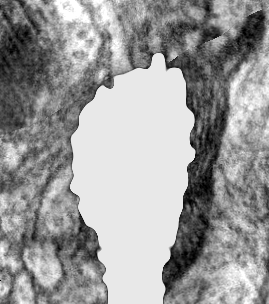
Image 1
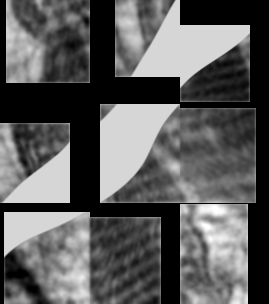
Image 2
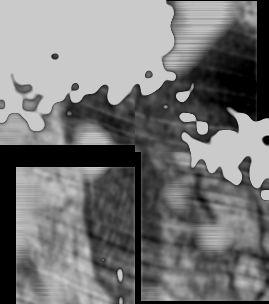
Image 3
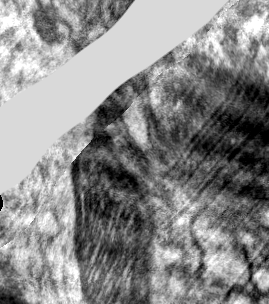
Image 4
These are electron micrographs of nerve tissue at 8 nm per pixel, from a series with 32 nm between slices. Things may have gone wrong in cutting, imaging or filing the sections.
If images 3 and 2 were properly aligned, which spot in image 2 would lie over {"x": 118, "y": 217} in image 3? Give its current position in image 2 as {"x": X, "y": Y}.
{"x": 118, "y": 238}

